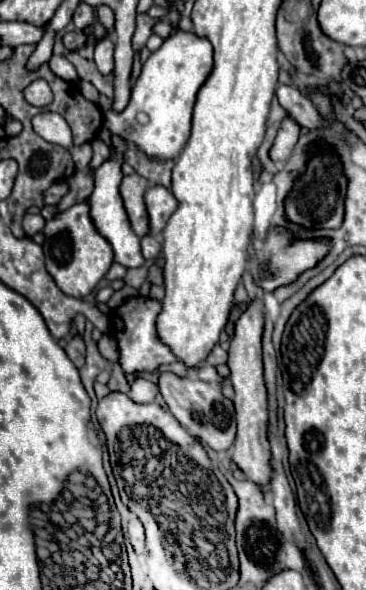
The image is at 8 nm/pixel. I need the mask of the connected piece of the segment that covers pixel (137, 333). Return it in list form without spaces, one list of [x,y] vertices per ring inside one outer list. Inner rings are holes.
[[[129,298],[123,306],[119,306],[113,314],[111,314],[111,324],[113,324],[113,334],[119,342],[121,348],[121,368],[127,374],[135,374],[135,372],[151,372],[157,370],[161,366],[167,366],[171,362],[175,362],[175,354],[169,350],[169,346],[165,346],[159,338],[157,338],[157,314],[161,312],[161,304],[153,298]]]

